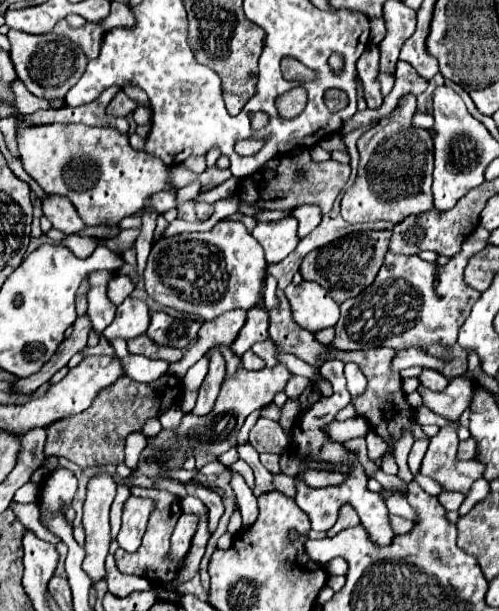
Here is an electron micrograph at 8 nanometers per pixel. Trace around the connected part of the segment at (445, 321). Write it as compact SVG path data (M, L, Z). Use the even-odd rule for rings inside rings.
M467 238L463 242L463 248L459 254L455 254L447 266L435 266L433 262L425 262L419 256L395 256L387 254L375 282L365 288L357 298L349 298L341 304L341 318L335 326L335 340L333 346L341 350L369 350L369 348L409 348L409 344L417 344L417 348L429 350L433 344L441 344L445 348L451 348L457 342L457 332L461 324L467 320L473 304L477 302L479 292L475 288L469 288L463 280L463 270L471 254L479 252L483 248L481 240ZM433 276L439 276L439 286L433 284Z

